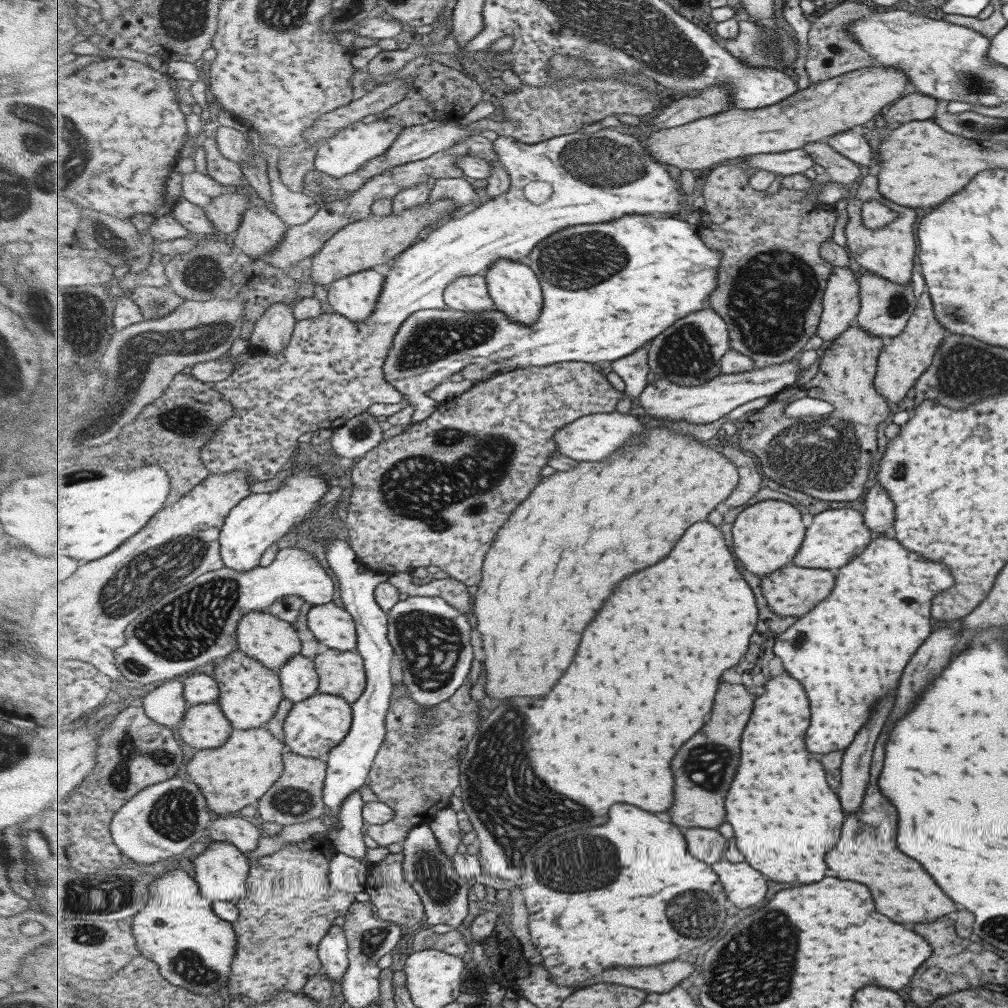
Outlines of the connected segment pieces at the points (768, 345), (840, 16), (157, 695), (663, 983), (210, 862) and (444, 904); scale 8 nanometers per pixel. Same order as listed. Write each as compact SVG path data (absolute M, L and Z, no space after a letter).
M742 163L737 165L718 165L714 170L708 172L708 178L706 179L703 187L703 196L705 199L705 206L700 211L700 223L698 224L699 235L703 238L703 241L709 244L711 249L717 249L717 251L723 251L723 270L719 270L719 290L715 290L715 298L711 298L713 302L713 308L723 314L723 318L727 318L726 322L729 324L728 330L730 331L731 345L732 347L745 354L754 360L758 364L758 368L768 368L772 365L779 365L785 362L793 361L793 358L803 353L807 342L811 340L812 336L815 336L815 328L817 322L819 322L819 314L821 312L821 294L823 294L823 288L825 288L825 278L830 276L831 263L826 260L821 260L822 256L817 254L819 246L831 238L831 232L833 232L833 224L837 220L837 214L833 212L831 205L825 203L815 202L813 199L805 193L804 190L795 190L789 187L781 186L777 193L769 194L769 192L763 190L755 190L751 188L749 184L749 170Z
M843 1L839 2L833 9L815 17L809 32L810 51L805 58L805 70L811 82L821 82L865 66L881 66L867 51L861 49L861 45L847 31L849 22L859 20L863 16L871 16L871 14L875 14L875 12L869 8L869 5L866 6L856 1Z
M176 680L161 682L143 692L139 704L155 722L177 728L191 706L184 695L184 684Z
M673 960L667 966L659 968L643 968L643 970L613 970L607 974L607 982L615 984L625 984L631 988L641 988L647 992L657 992L657 994L667 994L675 986L679 986L683 980L691 978L697 968L689 962L683 960Z
M212 842L203 853L192 858L194 864L194 880L207 898L219 902L242 902L248 891L248 877L250 876L250 861L247 855L229 842Z
M427 825L417 826L410 831L404 841L403 865L406 881L418 892L425 906L426 922L429 925L450 924L459 928L465 918L469 916L469 887L470 883L459 878L453 859L451 859L439 845L433 830Z

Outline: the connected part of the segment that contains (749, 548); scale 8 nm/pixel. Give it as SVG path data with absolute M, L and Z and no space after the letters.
M763 500L745 509L738 514L732 527L733 546L737 558L749 568L749 572L757 576L769 576L775 570L791 563L797 552L803 546L807 526L803 524L801 512L781 500Z

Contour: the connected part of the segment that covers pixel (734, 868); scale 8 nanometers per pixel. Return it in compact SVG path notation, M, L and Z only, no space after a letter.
M724 859L712 866L718 872L727 898L735 906L745 910L751 906L759 906L767 900L767 894L769 894L767 878L747 862L735 864Z

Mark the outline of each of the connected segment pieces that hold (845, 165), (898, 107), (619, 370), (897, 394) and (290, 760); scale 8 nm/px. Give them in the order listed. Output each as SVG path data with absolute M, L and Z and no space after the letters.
M811 142L804 146L804 149L807 153L811 153L815 163L824 168L824 177L827 180L841 185L855 186L855 178L859 178L861 174L860 165L837 153L827 143Z
M912 92L905 96L899 97L893 104L891 103L887 106L887 111L883 114L883 119L885 123L897 124L916 120L927 120L927 118L933 117L932 115L935 110L935 106L937 106L937 99L921 93Z
M649 346L638 350L637 353L611 364L612 370L625 381L624 394L631 402L647 389L649 374L652 370L649 365Z
M924 290L916 298L916 306L907 320L904 330L893 339L883 342L878 357L878 374L874 377L874 390L889 402L900 403L905 399L909 388L923 374L942 343L945 330L935 320L928 291Z
M287 750L283 756L285 770L269 793L265 794L257 803L260 818L268 823L276 823L282 826L302 824L317 818L326 818L327 807L324 803L324 788L328 771L328 761L323 762L319 758L303 756L291 750Z

